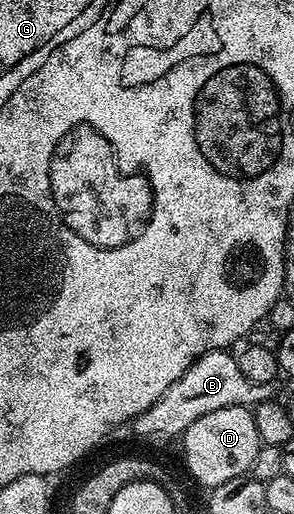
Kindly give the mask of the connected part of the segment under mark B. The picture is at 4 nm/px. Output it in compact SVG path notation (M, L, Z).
M226 349L210 351L194 360L193 365L147 411L132 420L135 433L146 439L152 438L153 435L158 439L170 439L173 435L175 438L181 436L182 432L188 429L188 425L192 425L192 421L200 421L204 413L229 407L253 409L258 404L275 398L274 383L248 381L248 377L240 373L237 358L230 354Z

